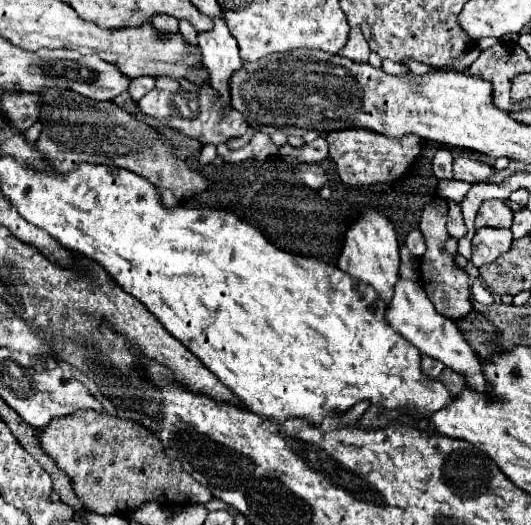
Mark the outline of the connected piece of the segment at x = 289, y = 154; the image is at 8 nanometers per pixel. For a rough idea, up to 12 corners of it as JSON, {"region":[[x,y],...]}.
{"region":[[326,133],[300,149],[280,147],[280,157],[298,163],[318,163],[328,157]]}

